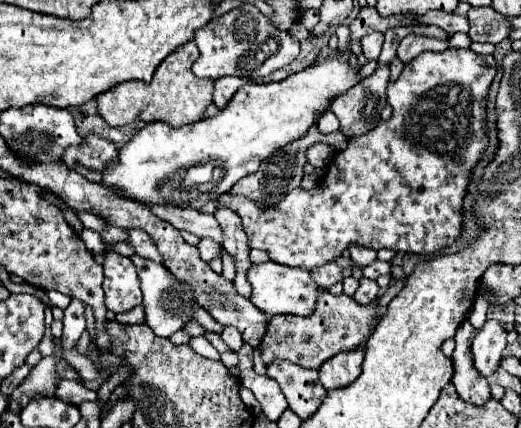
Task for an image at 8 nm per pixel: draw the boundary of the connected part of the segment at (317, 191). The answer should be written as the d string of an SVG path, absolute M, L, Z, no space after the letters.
M448 48L444 52L426 52L420 54L418 58L414 58L412 62L408 62L402 70L402 74L398 76L398 80L388 82L388 104L392 106L392 118L380 122L378 128L370 130L370 134L364 134L362 138L354 138L350 140L348 148L342 152L336 152L334 162L328 166L324 180L314 188L314 190L292 190L292 194L288 194L278 206L274 206L274 210L258 210L258 206L254 206L254 202L246 202L246 198L232 198L230 194L222 194L216 198L216 206L226 206L230 210L234 210L240 218L242 218L242 226L244 232L248 236L248 246L250 248L260 248L266 250L270 260L276 264L284 264L284 266L298 266L298 268L306 268L312 270L316 266L324 266L334 262L338 256L342 256L342 252L348 248L348 244L360 244L360 246L368 246L374 250L380 248L392 248L398 252L414 252L414 254L436 254L440 252L444 246L452 244L458 236L460 236L460 226L462 226L462 200L466 196L466 186L468 186L468 176L470 170L476 166L478 158L482 156L482 150L488 146L486 140L486 96L490 90L490 84L496 76L496 60L494 56L480 56L472 50L462 50L462 48Z

